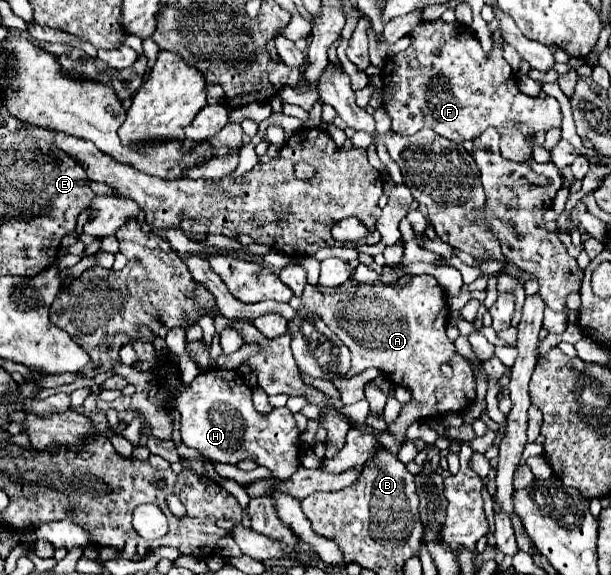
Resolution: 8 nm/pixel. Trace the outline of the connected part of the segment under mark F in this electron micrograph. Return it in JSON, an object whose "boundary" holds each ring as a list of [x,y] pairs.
{"boundary":[[[423,21],[423,23],[419,23],[417,27],[413,27],[409,35],[411,35],[411,39],[413,39],[411,45],[409,45],[403,53],[393,55],[393,57],[387,61],[385,69],[383,69],[383,107],[385,107],[385,111],[389,113],[389,117],[391,117],[391,121],[393,121],[391,129],[393,129],[395,133],[399,133],[399,135],[413,135],[413,133],[421,131],[423,127],[429,127],[429,129],[433,129],[435,133],[443,135],[443,137],[449,139],[449,141],[465,143],[465,141],[473,141],[475,137],[479,137],[487,127],[495,127],[495,129],[499,131],[499,135],[501,135],[501,155],[503,155],[505,159],[509,159],[509,161],[523,163],[523,161],[531,159],[531,155],[533,155],[533,147],[527,143],[527,137],[535,135],[537,131],[545,131],[545,133],[547,133],[549,129],[561,127],[563,115],[561,115],[561,107],[559,107],[557,99],[553,99],[553,97],[545,97],[545,99],[541,99],[541,97],[527,97],[527,95],[523,95],[523,93],[519,91],[519,87],[517,87],[515,75],[513,75],[509,63],[503,59],[501,49],[499,49],[499,47],[493,47],[491,57],[485,57],[485,53],[483,53],[483,49],[481,49],[481,43],[477,41],[477,37],[471,33],[469,27],[463,27],[461,23],[453,23],[453,31],[451,31],[451,25],[447,25],[447,23],[437,25],[435,21],[431,21],[431,23],[425,23],[425,21]]]}

